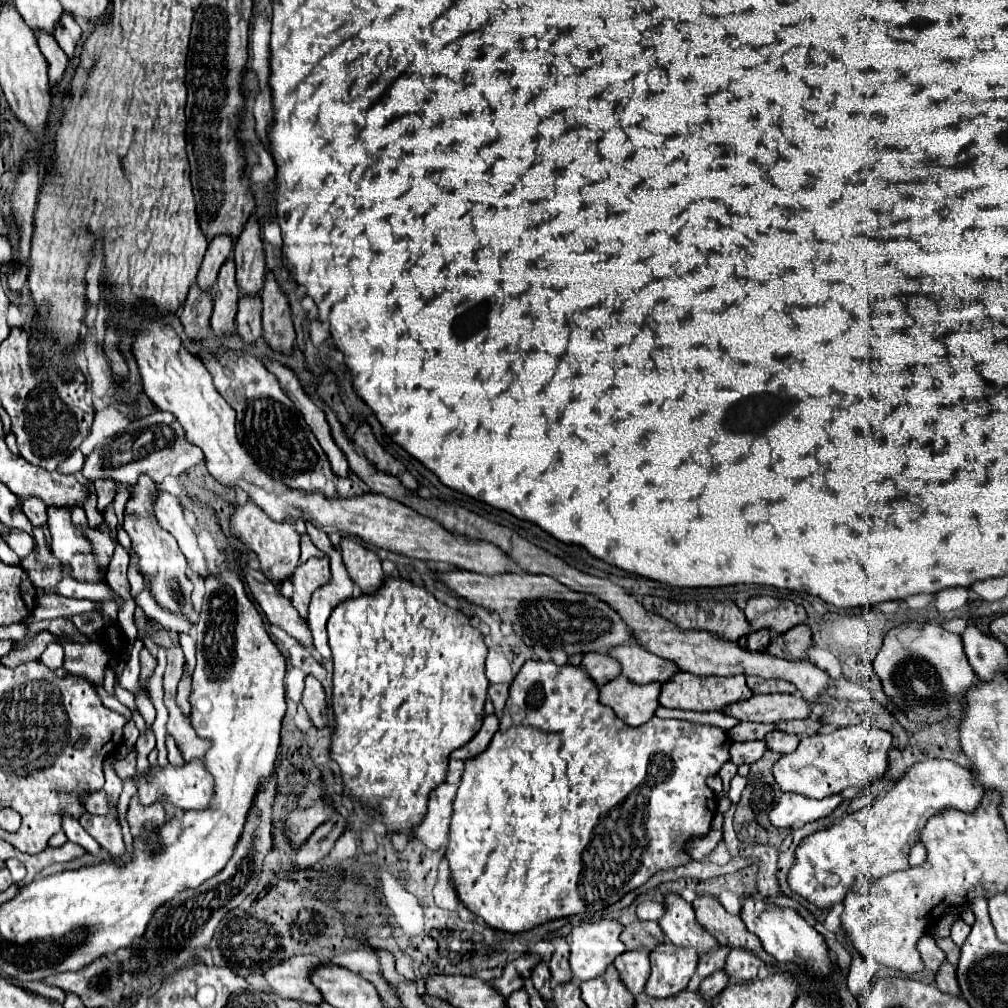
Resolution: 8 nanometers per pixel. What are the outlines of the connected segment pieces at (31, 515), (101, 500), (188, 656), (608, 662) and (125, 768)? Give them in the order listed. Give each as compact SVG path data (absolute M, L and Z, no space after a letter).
M27 498L23 502L23 512L33 522L33 526L47 524L47 506L39 498Z
M97 480L95 484L98 495L97 510L103 513L105 506L113 502L113 498L117 494L117 486L112 480Z
M181 634L179 636L179 644L183 648L183 654L185 654L185 664L187 664L187 670L193 672L195 668L195 642L189 634Z
M585 654L583 660L581 660L581 666L585 668L585 672L589 674L589 678L597 684L597 686L603 686L607 684L609 680L617 678L619 672L617 672L617 664L611 656L605 656L605 654Z
M129 752L123 760L115 760L113 762L113 768L117 772L117 776L125 782L127 778L133 778L137 772L135 772L135 760L137 760L137 752Z

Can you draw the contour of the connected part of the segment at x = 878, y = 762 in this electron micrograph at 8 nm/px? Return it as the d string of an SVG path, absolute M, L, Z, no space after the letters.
M867 722L847 728L837 728L831 734L815 734L803 738L795 752L781 756L773 766L775 782L781 792L795 792L815 800L839 794L845 788L867 788L873 780L885 774L887 752L893 746L893 736Z

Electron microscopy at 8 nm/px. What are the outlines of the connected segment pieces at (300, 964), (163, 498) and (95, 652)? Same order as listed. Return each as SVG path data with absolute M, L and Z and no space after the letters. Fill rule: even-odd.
M293 956L289 960L279 962L277 966L263 972L267 984L279 998L291 998L307 1004L321 1002L321 996L309 980L305 980L305 972L313 968L313 964L321 964L315 956Z
M157 492L157 500L155 500L155 518L157 522L163 522L163 528L175 536L175 540L179 542L181 552L185 554L187 562L189 562L189 570L195 578L207 578L207 560L197 544L197 538L193 534L193 530L187 526L185 516L183 516L183 506L179 502L179 498L175 498L169 492Z
M59 638L59 642L65 648L63 668L67 672L73 672L75 676L85 676L85 680L89 680L93 684L103 682L103 672L107 668L109 654L99 640L93 640L89 646L79 644L79 642L67 644L63 638Z

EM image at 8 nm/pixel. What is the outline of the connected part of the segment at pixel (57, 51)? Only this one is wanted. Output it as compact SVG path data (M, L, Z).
M39 32L37 34L37 42L39 42L39 48L49 64L49 82L53 86L59 84L59 80L63 78L65 74L65 68L67 68L67 54L59 48L59 44L55 42L55 38L49 34L49 32Z

